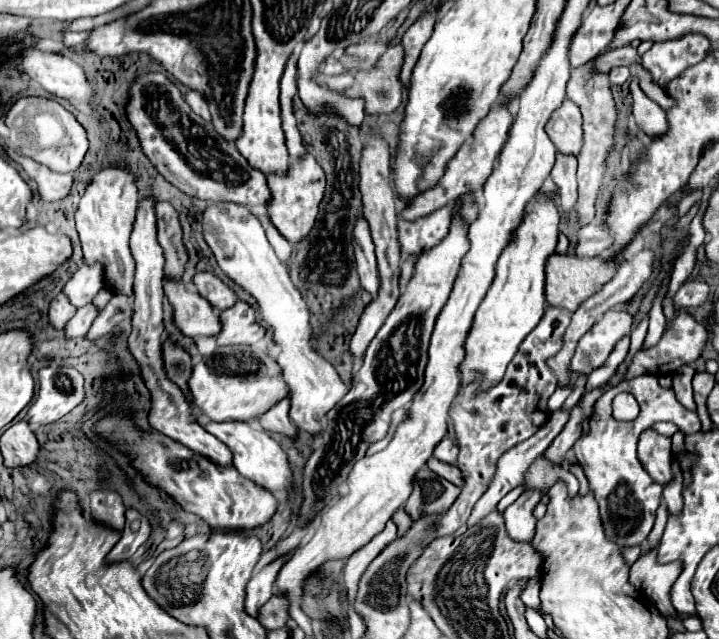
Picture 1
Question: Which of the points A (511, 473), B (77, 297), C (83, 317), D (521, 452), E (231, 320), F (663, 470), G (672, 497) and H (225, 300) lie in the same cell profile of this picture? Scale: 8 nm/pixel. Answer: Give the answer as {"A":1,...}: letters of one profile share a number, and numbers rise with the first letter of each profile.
{"A":1,"B":2,"C":3,"D":1,"E":4,"F":5,"G":6,"H":7}

